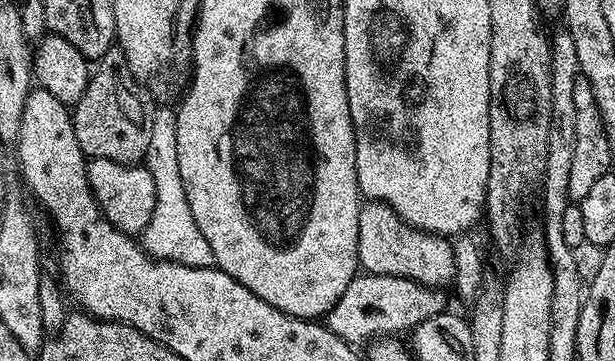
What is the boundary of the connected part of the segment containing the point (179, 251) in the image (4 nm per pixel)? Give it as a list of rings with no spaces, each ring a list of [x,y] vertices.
[[[169,105],[153,111],[152,137],[144,159],[146,171],[156,184],[156,208],[152,220],[148,220],[140,235],[140,245],[151,258],[160,262],[179,262],[185,266],[214,266],[212,248],[204,240],[204,232],[196,228],[192,220],[192,208],[188,208],[188,196],[184,192],[184,180],[180,180],[180,163],[176,156],[176,120],[177,113]]]

